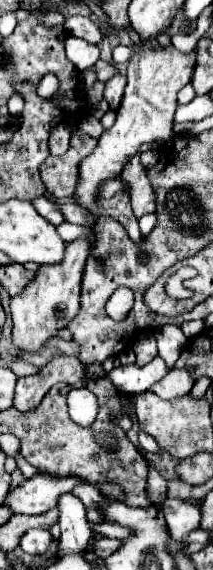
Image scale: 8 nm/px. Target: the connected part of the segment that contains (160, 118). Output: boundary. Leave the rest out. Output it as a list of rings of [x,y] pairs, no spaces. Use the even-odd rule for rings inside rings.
[[[158,46],[158,48],[140,48],[132,54],[128,62],[128,86],[122,98],[122,104],[116,112],[116,124],[102,134],[96,150],[86,156],[80,164],[80,180],[78,180],[78,204],[82,208],[94,204],[98,194],[98,186],[102,180],[116,178],[126,160],[138,154],[140,144],[150,144],[158,138],[170,140],[172,136],[172,116],[176,112],[176,94],[184,88],[196,66],[196,50],[180,52],[174,46]]]

